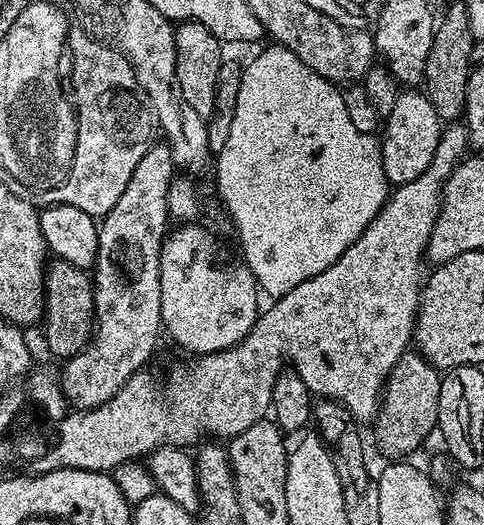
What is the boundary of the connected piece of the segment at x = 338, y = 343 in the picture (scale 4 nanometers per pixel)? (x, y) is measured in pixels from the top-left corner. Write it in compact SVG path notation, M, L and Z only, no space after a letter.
M463 125L445 126L438 141L438 149L434 149L434 161L430 161L430 169L426 169L426 173L422 173L422 177L418 177L414 181L399 184L389 194L383 209L377 213L374 221L370 221L370 225L366 225L364 232L348 246L346 253L342 253L342 257L338 257L338 261L334 261L334 265L330 265L322 273L302 281L302 285L294 285L294 289L290 289L290 293L279 296L273 302L276 304L265 315L263 312L257 318L256 324L250 329L250 333L246 333L246 337L242 337L242 341L238 341L230 349L222 349L209 355L193 358L193 363L188 363L185 367L174 368L169 373L168 380L164 383L164 392L160 392L152 384L151 370L145 369L137 371L136 374L132 375L130 381L126 381L126 385L122 385L122 389L118 389L118 393L114 393L114 397L110 397L110 401L106 401L101 407L95 407L92 411L76 411L75 413L65 414L64 418L59 420L58 427L60 427L60 432L57 433L56 440L51 440L48 451L41 458L30 463L31 470L38 475L57 471L58 469L82 469L83 471L110 473L118 465L139 460L141 457L150 455L160 447L179 447L184 449L189 446L187 443L197 442L196 444L199 444L205 437L215 437L220 441L231 440L232 436L242 433L242 429L250 429L250 425L254 425L259 419L265 418L269 414L272 405L272 394L274 393L274 381L280 376L281 370L285 366L284 359L289 359L292 362L289 363L291 370L296 371L298 377L302 377L302 381L306 381L306 389L312 392L313 396L319 397L324 401L341 403L357 423L361 425L371 424L376 418L376 412L380 410L380 401L384 393L384 382L387 381L388 374L392 372L394 365L398 365L398 361L406 354L410 344L413 342L416 330L416 312L420 310L420 293L423 291L426 282L426 270L424 271L424 267L426 268L426 252L428 250L428 242L430 241L430 233L434 229L434 221L440 212L440 194L444 192L444 183L450 177L450 173L455 169L457 163L465 158L468 150L468 131Z

